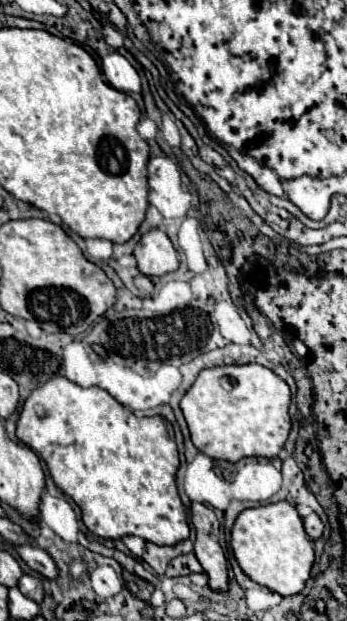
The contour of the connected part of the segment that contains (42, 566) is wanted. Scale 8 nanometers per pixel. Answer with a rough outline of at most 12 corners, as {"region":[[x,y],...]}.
{"region":[[18,545],[16,551],[40,575],[58,577],[44,549]]}

